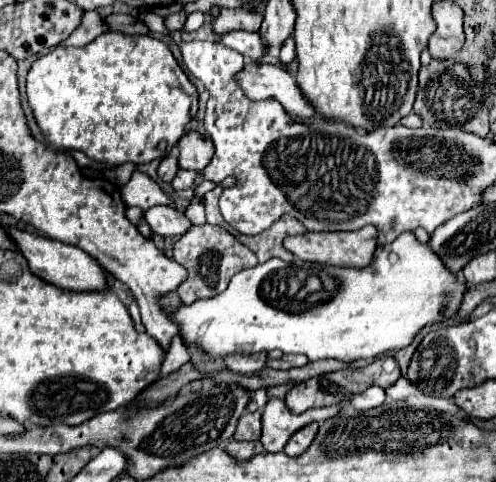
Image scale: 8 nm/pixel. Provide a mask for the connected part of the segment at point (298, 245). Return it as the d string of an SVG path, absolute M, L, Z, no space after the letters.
M366 225L358 231L292 235L292 237L286 237L282 245L302 261L334 265L334 267L358 267L360 269L360 265L368 265L370 257L374 257L374 249L378 247L378 241L376 241L376 229L372 225Z

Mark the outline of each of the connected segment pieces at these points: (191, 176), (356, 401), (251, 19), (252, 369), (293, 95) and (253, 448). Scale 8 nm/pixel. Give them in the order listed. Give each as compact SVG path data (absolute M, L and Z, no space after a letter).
M180 169L180 171L176 173L174 181L172 181L172 187L174 187L174 189L190 189L190 187L194 185L196 177L198 177L196 171L182 171L182 169Z
M372 385L372 387L368 387L364 393L354 395L350 403L352 403L352 407L354 407L354 409L372 409L372 407L382 405L382 403L384 403L384 399L386 399L384 389L382 389L382 387L378 387L378 385Z
M222 7L218 17L212 21L212 31L216 35L224 35L230 31L258 31L262 23L262 13L258 11L248 11L248 9L226 9Z
M254 353L254 355L226 355L224 363L234 373L258 373L266 367L266 353Z
M248 63L246 73L238 77L238 83L242 85L244 93L250 99L270 99L274 97L276 101L282 103L288 115L292 117L302 117L308 119L316 115L316 109L306 101L302 95L296 77L292 77L288 71L276 65L268 63Z
M232 441L228 447L226 447L226 451L232 455L232 457L236 457L236 459L240 459L240 461L244 461L244 459L250 459L250 457L254 457L254 455L258 455L258 453L262 453L264 449L262 449L262 443L260 441Z

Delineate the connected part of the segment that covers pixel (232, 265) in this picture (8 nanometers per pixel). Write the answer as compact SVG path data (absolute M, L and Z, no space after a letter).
M202 225L190 229L190 233L182 235L174 245L174 261L178 261L182 267L188 269L188 279L178 287L178 295L184 305L192 305L198 299L210 299L224 291L230 283L230 279L242 271L258 265L256 255L240 245L234 235L230 235L220 225Z

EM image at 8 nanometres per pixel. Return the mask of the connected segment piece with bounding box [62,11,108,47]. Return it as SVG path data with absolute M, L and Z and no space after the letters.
M86 11L84 17L82 17L82 25L62 45L66 45L66 47L84 47L106 31L108 31L108 25L98 15L98 11Z

